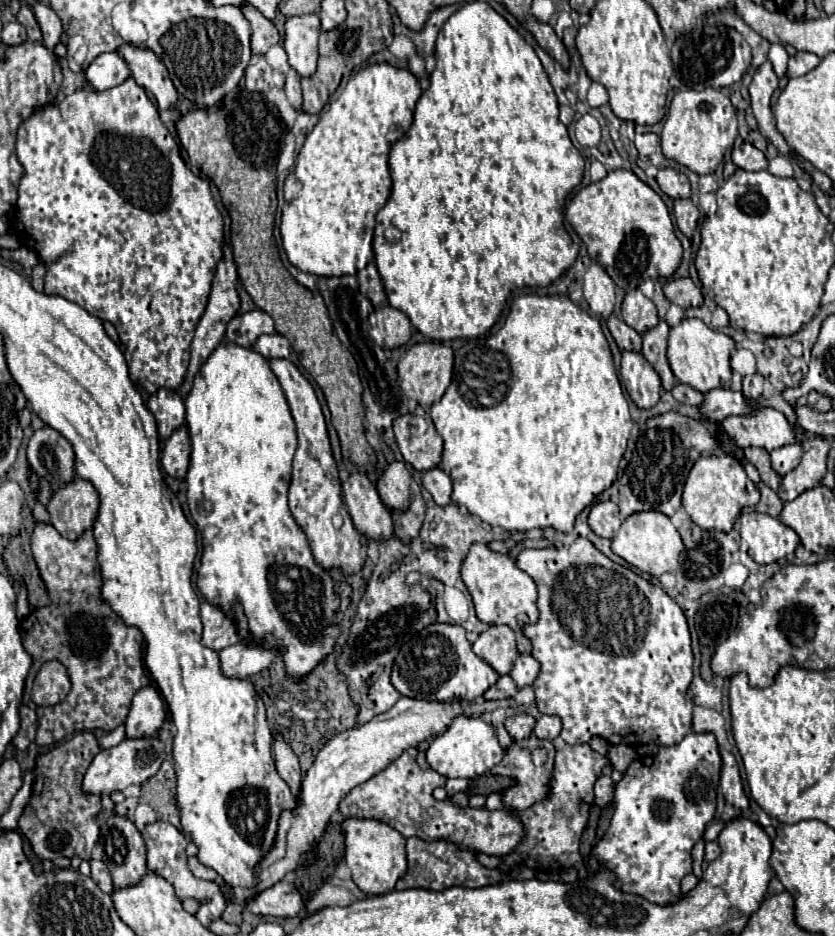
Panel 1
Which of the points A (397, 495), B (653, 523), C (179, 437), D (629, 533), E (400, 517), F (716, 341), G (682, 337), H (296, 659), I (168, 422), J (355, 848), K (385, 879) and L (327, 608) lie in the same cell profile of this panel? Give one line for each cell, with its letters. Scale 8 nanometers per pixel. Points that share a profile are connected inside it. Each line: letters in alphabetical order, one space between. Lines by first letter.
A
B D
C
E
F G
H L
I
J K

